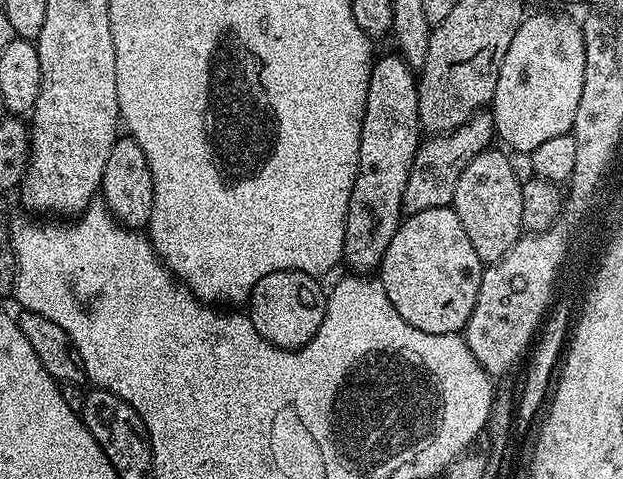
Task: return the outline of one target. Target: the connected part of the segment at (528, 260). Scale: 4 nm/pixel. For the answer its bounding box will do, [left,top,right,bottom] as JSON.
[463,224,570,367]

